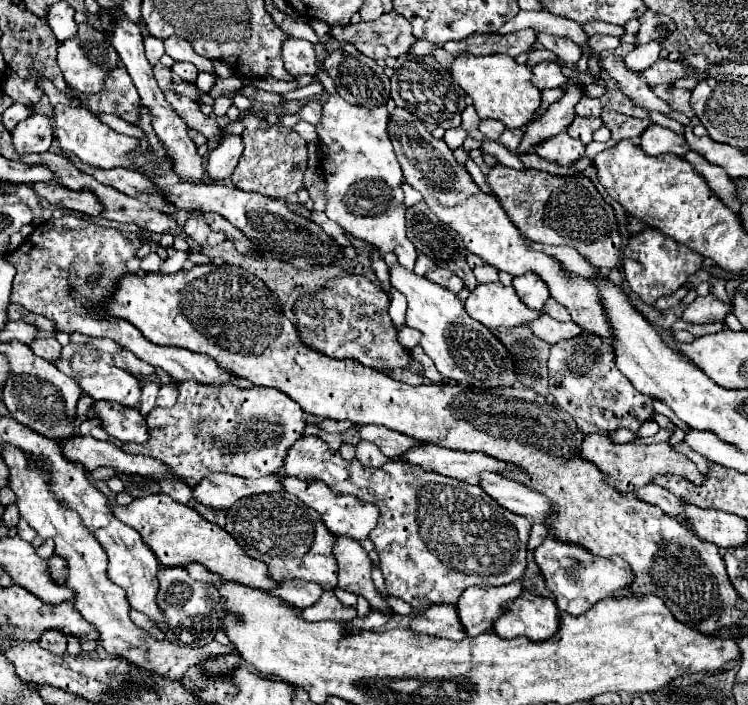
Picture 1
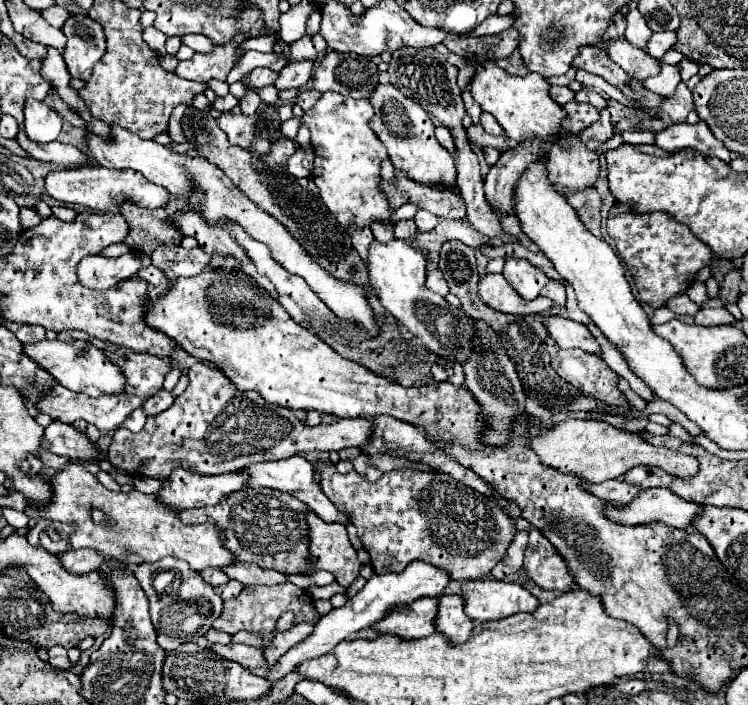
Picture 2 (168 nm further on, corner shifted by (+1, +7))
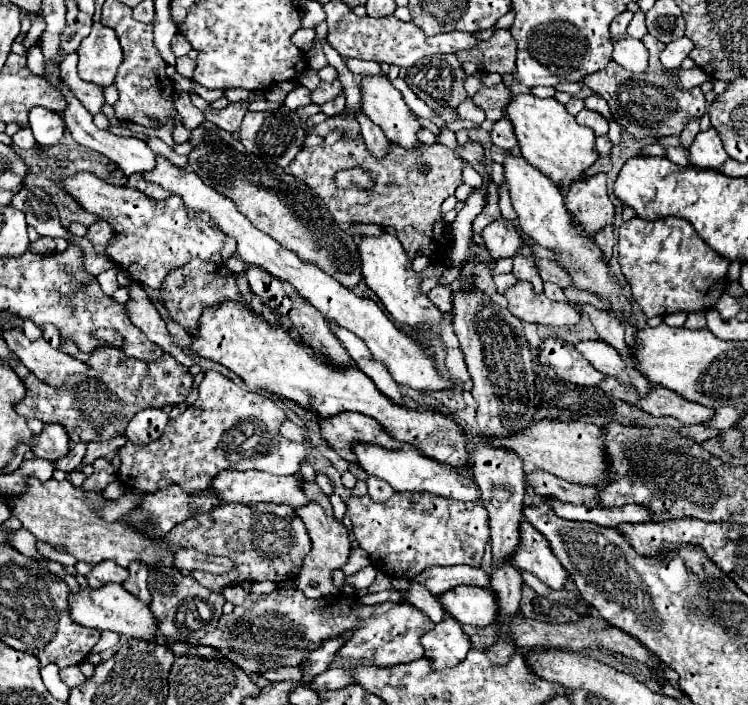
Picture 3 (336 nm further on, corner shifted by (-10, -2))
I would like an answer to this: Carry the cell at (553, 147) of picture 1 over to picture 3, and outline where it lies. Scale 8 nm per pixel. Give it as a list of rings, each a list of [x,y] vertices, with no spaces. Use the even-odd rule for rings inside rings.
[[[607,174],[575,180],[565,196],[565,206],[591,236],[603,226],[611,224],[615,206],[607,194]]]

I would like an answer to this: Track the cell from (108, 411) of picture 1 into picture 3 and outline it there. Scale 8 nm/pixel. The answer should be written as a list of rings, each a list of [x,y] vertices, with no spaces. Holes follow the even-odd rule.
[[[99,332],[99,338],[109,340],[109,344],[95,348],[93,356],[87,360],[95,374],[75,376],[67,388],[51,388],[35,376],[27,376],[23,380],[27,396],[25,402],[19,404],[19,414],[25,418],[39,418],[45,424],[63,424],[73,442],[97,442],[121,436],[139,410],[179,404],[191,392],[193,376],[171,354],[163,354],[163,360],[147,364],[143,360],[123,356],[123,352],[119,352],[115,332]]]

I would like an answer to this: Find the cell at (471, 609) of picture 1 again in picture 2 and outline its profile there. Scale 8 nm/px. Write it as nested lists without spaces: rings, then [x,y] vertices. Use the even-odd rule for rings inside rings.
[[[442,595],[438,599],[438,615],[436,615],[436,631],[446,635],[448,641],[464,643],[474,625],[472,619],[464,613],[464,601],[460,595]]]

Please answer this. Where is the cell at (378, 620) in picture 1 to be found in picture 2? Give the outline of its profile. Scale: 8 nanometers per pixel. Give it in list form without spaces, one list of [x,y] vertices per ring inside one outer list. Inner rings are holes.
[[[420,559],[412,561],[402,573],[386,573],[386,575],[372,575],[372,579],[368,579],[368,583],[358,591],[358,595],[350,597],[346,601],[344,607],[332,609],[330,613],[326,613],[316,625],[314,631],[300,643],[296,643],[294,647],[290,647],[276,663],[276,667],[272,667],[266,675],[266,679],[270,683],[276,683],[276,679],[284,679],[284,675],[288,675],[290,671],[294,671],[300,663],[308,661],[308,659],[316,659],[320,655],[330,653],[340,641],[344,641],[346,637],[350,637],[352,633],[370,627],[372,623],[380,621],[394,605],[406,605],[412,603],[420,597],[440,597],[442,591],[448,587],[450,583],[450,575],[448,571],[444,571],[442,567],[424,563]]]

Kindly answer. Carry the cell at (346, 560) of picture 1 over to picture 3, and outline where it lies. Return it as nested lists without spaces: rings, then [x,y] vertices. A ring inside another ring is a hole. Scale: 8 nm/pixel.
[[[305,482],[305,488],[307,488],[307,498],[311,500],[311,504],[297,508],[297,514],[299,514],[299,518],[303,518],[303,522],[307,526],[309,538],[313,542],[313,548],[311,548],[309,556],[305,558],[305,562],[303,562],[303,568],[301,568],[299,576],[295,578],[295,584],[307,598],[339,596],[341,591],[333,584],[333,570],[337,570],[343,564],[347,564],[349,554],[351,554],[351,540],[349,540],[345,524],[335,520],[331,502],[321,492],[321,488],[315,482]]]

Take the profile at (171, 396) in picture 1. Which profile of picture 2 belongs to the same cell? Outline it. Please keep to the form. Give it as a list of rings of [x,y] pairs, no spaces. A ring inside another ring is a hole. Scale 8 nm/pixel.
[[[162,389],[162,391],[158,391],[156,395],[148,397],[148,399],[142,403],[142,409],[144,409],[144,415],[146,415],[146,417],[154,417],[154,415],[166,411],[172,403],[174,403],[172,393],[168,393],[168,391]]]

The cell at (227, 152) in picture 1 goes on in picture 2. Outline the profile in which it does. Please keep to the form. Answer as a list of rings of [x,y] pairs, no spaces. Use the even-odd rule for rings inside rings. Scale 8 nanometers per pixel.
[[[264,105],[262,111],[254,115],[242,113],[222,113],[218,117],[220,129],[228,135],[232,145],[240,145],[258,155],[268,153],[272,143],[282,137],[280,115],[274,105]]]

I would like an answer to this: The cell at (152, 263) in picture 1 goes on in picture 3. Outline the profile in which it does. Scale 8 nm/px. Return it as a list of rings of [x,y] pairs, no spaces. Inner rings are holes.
[[[115,270],[101,272],[101,274],[97,276],[97,280],[99,280],[99,284],[101,284],[101,290],[103,290],[105,294],[109,294],[109,296],[119,288],[119,282],[117,282],[117,276],[115,276]]]

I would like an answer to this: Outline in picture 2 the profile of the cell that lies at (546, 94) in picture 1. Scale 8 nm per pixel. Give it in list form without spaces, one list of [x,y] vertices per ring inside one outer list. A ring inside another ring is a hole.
[[[552,87],[550,89],[550,97],[558,103],[558,105],[566,105],[568,101],[574,99],[574,93],[568,87]]]

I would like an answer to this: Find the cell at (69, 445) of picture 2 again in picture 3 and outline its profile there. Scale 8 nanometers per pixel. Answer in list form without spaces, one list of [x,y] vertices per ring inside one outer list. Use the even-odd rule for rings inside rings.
[[[47,424],[39,438],[31,438],[27,442],[35,456],[47,460],[61,460],[69,454],[69,434],[61,424]]]

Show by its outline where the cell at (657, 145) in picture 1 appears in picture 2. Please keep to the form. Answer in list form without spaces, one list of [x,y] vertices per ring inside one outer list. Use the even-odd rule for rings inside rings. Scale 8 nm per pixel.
[[[698,121],[696,125],[690,123],[670,125],[668,129],[656,133],[656,145],[668,153],[680,149],[694,149],[698,153],[718,157],[724,163],[730,163],[732,157],[732,153],[726,151],[726,147],[712,135],[710,127],[704,121]]]

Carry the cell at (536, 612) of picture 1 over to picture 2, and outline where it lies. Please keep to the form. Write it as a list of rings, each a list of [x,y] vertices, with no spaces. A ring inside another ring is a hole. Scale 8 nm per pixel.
[[[474,579],[462,583],[464,611],[474,621],[498,621],[518,611],[530,613],[540,603],[524,587],[496,579]]]

